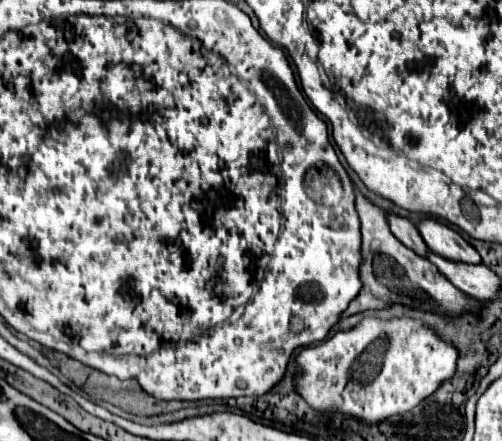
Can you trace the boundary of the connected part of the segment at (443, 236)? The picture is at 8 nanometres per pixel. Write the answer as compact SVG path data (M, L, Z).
M423 218L417 224L417 230L421 234L421 238L425 240L425 244L439 256L451 258L455 262L467 262L467 264L479 264L481 258L477 254L477 250L463 240L463 236L455 230L451 230L449 226L433 220L433 218Z

